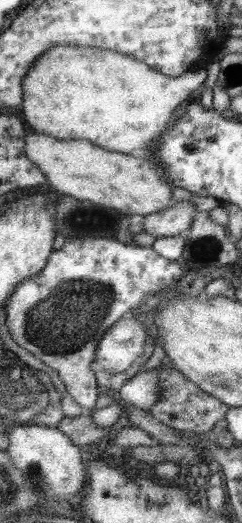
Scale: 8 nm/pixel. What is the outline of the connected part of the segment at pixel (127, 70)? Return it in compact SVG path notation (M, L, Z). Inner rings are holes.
M57 46L37 59L37 63L29 69L29 75L25 75L23 103L18 112L31 130L59 140L85 140L105 151L137 157L137 153L145 153L147 145L157 139L163 129L168 128L173 122L175 109L189 99L195 87L203 84L205 76L205 67L188 71L179 77L167 76L121 52Z

